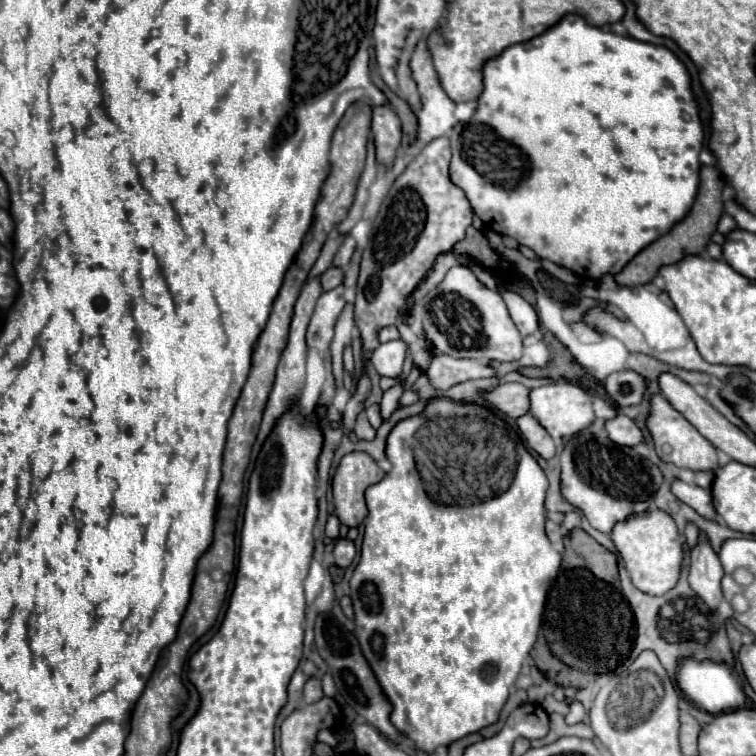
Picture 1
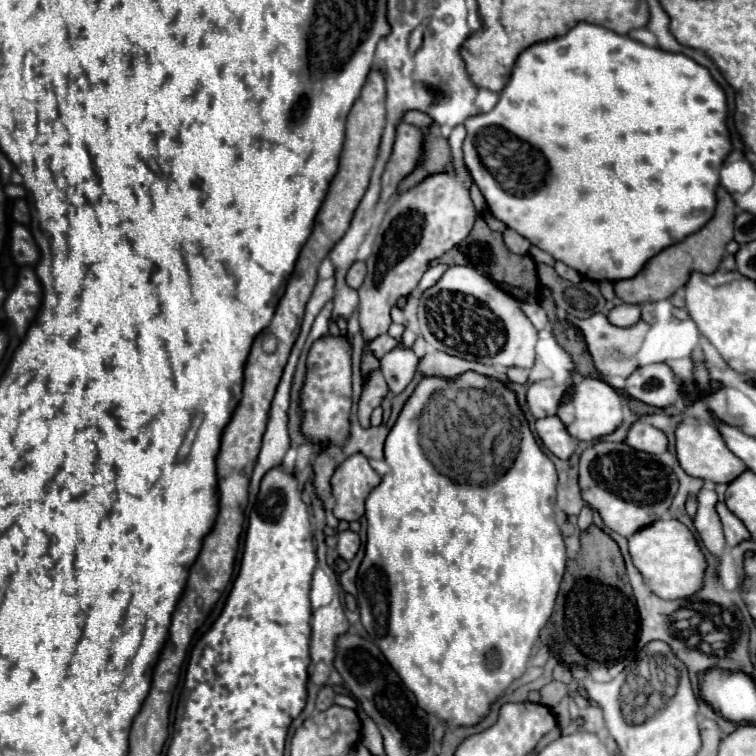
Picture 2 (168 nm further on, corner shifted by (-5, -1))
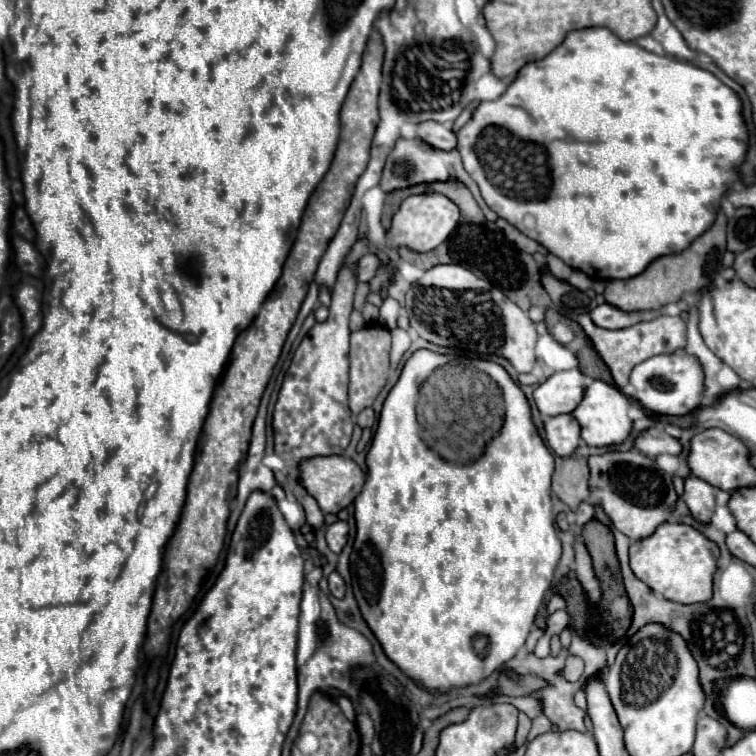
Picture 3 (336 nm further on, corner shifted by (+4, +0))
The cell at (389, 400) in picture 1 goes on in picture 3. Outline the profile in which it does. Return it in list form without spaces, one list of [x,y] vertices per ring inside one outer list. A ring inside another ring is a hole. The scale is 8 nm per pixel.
[[[393,329],[391,331],[393,335],[393,347],[391,347],[391,369],[395,369],[403,357],[403,353],[409,349],[411,345],[411,337],[407,331],[403,329]]]

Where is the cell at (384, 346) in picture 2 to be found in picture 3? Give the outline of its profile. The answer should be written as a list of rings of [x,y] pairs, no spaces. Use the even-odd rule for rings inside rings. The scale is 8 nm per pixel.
[[[367,325],[361,331],[351,333],[351,351],[349,351],[349,409],[359,415],[365,407],[371,407],[387,383],[389,373],[389,349],[391,349],[391,335],[389,329],[383,325]]]

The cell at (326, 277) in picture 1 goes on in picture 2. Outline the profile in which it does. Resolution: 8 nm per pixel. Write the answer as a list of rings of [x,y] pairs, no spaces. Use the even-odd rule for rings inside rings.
[[[354,262],[352,268],[348,270],[346,282],[350,288],[360,288],[360,284],[364,282],[364,276],[366,276],[366,262]]]

